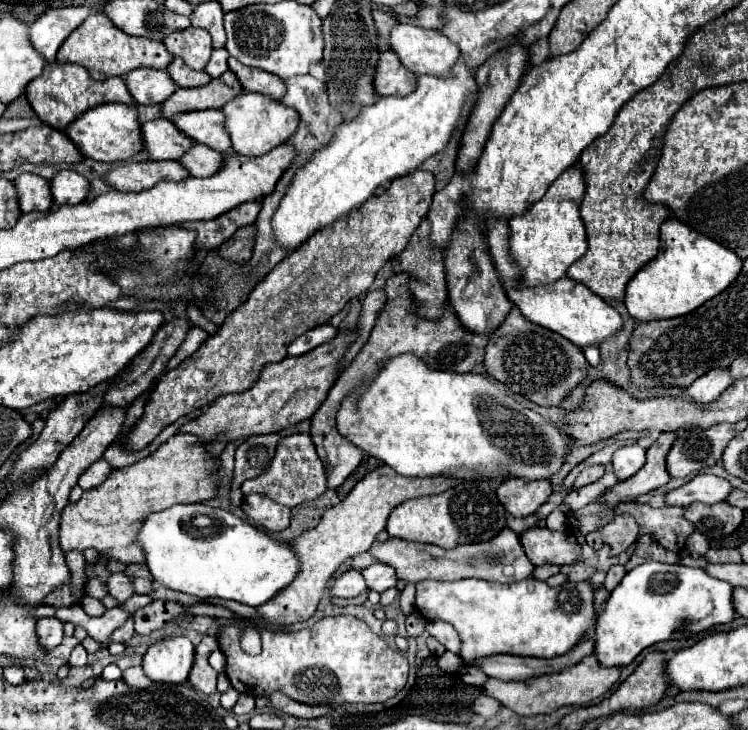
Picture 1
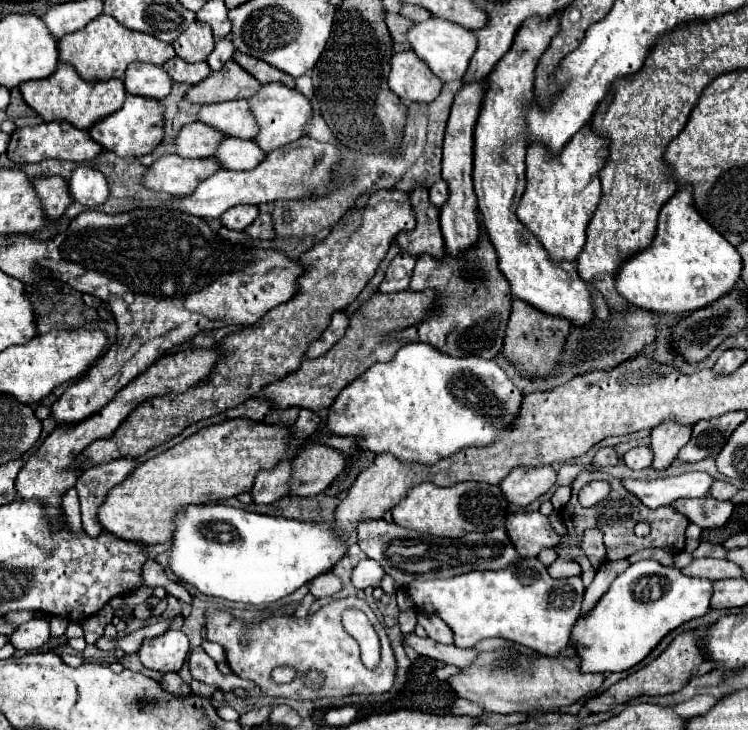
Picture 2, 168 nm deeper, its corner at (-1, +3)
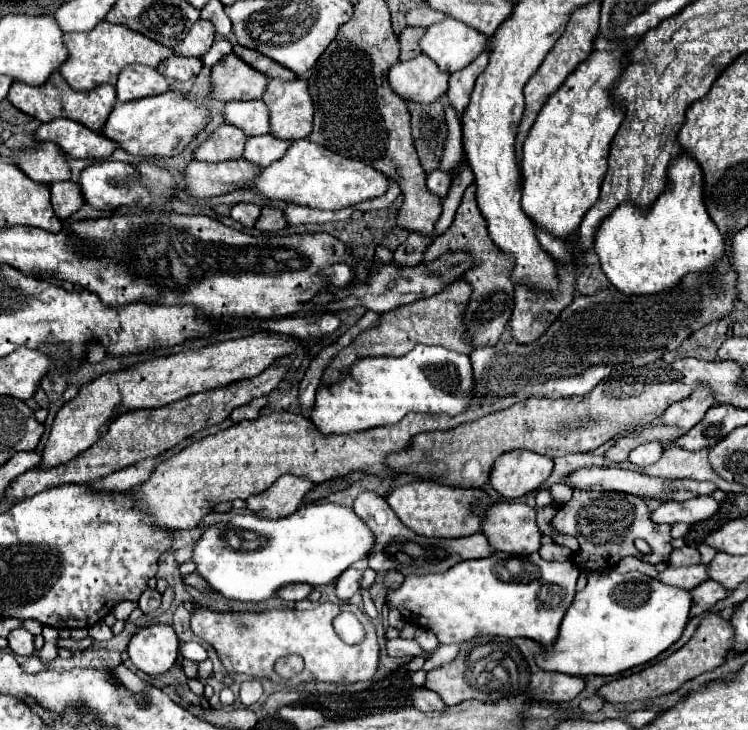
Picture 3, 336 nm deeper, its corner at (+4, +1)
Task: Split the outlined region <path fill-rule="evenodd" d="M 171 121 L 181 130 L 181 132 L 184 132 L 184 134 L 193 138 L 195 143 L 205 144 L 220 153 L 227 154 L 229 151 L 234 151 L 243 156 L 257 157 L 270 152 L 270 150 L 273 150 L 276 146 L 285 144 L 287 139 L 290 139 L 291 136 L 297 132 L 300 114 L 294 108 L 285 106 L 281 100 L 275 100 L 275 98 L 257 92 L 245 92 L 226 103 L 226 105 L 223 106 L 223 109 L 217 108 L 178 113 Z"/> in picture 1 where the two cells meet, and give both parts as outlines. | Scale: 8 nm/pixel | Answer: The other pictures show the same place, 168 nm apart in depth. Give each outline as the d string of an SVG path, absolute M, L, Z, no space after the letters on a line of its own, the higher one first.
M245 92L223 106L228 130L234 151L243 156L263 156L276 146L285 144L290 139L300 122L300 114L294 108L289 108L275 98L257 92Z
M217 108L178 113L171 121L181 130L181 132L190 136L190 138L193 138L195 143L205 144L220 153L227 154L231 151L232 140L228 130L225 128L224 121L226 121L226 117L223 109Z

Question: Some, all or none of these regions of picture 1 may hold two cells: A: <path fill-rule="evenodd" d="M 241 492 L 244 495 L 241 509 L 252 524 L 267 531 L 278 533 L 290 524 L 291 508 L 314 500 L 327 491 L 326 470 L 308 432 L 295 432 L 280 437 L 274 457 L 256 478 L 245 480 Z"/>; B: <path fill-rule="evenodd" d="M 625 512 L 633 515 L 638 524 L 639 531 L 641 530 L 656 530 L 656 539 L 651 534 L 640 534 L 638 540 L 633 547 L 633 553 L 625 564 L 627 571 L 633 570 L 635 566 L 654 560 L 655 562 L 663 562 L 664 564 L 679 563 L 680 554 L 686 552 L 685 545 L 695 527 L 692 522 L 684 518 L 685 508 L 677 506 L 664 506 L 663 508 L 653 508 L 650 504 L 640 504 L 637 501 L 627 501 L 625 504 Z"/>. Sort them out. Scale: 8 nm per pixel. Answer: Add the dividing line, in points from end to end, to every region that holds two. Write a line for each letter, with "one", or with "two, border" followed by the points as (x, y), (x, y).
A: two, border (244, 496), (252, 492), (261, 493), (273, 501), (286, 505), (290, 509)
B: two, border (655, 541), (667, 549), (679, 554)

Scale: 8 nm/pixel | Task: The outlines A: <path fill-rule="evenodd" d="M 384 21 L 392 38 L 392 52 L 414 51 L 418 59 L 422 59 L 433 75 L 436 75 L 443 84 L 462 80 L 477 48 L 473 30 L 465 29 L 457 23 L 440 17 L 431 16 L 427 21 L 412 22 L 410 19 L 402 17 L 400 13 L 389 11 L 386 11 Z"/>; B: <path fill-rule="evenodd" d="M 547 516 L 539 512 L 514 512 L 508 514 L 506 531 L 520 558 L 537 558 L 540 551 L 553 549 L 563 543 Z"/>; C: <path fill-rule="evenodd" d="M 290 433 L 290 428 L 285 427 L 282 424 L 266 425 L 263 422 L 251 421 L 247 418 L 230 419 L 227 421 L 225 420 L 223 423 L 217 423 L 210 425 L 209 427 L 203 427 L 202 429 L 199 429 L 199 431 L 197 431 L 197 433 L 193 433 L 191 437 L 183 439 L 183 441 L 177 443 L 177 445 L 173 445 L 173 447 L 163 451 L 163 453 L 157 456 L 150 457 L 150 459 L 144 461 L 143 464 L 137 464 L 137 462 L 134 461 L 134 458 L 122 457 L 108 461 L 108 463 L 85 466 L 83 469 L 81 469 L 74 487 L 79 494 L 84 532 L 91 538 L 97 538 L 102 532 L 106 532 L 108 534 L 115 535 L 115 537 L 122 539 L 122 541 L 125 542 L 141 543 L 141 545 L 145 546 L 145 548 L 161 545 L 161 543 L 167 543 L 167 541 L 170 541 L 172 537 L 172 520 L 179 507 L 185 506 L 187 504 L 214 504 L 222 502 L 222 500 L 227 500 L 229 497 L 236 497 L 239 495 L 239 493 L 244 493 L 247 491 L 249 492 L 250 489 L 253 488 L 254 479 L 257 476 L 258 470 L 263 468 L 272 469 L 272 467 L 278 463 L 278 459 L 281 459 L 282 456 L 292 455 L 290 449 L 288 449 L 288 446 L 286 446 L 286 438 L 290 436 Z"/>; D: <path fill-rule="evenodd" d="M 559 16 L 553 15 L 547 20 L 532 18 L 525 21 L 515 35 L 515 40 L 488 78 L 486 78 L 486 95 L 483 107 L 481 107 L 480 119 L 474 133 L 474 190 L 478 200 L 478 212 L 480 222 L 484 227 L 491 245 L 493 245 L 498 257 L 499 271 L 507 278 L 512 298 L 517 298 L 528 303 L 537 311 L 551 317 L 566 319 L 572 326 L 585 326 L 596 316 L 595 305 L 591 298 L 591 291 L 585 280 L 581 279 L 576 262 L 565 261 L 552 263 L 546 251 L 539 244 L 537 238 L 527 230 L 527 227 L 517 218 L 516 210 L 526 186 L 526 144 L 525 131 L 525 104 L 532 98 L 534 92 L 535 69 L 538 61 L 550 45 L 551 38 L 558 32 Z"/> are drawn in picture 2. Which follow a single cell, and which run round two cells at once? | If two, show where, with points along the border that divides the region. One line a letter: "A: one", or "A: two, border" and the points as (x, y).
A: two, border (413, 22), (405, 34), (410, 49)
B: one
C: two, border (138, 465), (106, 493), (96, 509), (96, 519), (102, 531)
D: one

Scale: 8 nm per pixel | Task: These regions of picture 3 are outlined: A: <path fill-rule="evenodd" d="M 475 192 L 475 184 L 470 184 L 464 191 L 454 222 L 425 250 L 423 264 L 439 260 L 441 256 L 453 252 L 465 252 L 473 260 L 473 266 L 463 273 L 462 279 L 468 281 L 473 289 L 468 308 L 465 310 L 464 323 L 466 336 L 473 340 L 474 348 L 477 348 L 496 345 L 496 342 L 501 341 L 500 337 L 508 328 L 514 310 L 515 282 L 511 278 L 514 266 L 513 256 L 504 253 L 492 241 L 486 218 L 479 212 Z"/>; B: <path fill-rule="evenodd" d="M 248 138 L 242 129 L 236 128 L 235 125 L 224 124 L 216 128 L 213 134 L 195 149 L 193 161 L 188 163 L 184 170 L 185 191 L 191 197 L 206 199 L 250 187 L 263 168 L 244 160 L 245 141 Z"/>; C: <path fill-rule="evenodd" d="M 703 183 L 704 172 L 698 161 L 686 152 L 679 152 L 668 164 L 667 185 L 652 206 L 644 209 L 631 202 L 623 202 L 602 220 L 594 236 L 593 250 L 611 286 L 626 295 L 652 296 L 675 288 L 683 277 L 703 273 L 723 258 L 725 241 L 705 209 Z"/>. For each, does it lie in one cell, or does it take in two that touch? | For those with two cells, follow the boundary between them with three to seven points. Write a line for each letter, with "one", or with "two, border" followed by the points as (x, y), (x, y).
A: one
B: two, border (242, 158), (220, 162), (193, 160)
C: one

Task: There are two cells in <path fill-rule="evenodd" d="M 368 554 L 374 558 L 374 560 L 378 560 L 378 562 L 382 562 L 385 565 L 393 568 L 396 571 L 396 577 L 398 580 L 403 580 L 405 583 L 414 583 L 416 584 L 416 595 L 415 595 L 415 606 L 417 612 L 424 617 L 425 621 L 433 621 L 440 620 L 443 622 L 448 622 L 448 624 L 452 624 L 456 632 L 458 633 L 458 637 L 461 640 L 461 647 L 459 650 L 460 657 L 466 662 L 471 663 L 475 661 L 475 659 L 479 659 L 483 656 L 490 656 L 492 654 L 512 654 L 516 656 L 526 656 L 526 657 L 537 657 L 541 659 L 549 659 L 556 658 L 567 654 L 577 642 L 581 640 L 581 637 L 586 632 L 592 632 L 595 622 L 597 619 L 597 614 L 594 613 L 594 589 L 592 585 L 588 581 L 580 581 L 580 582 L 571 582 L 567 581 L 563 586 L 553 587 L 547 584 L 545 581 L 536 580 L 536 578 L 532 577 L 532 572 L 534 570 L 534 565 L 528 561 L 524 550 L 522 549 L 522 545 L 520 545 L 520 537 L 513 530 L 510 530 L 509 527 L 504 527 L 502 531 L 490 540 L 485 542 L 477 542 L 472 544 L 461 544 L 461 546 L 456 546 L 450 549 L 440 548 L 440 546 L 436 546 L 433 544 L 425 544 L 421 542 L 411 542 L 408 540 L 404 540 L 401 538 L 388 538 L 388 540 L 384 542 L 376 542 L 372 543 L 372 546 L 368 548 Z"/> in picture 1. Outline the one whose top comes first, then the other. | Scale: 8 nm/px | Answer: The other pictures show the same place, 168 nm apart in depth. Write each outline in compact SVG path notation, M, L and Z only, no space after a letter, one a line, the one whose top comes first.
M506 526L488 541L461 544L450 549L390 537L384 542L374 541L367 552L374 560L393 568L398 580L414 584L426 579L452 582L466 578L510 584L529 578L534 570L520 545L519 535Z
M532 576L510 584L477 578L452 582L426 579L416 584L415 606L425 621L440 620L454 626L461 640L459 654L466 663L492 654L549 659L567 654L586 632L592 632L597 619L594 589L588 581L567 581L563 586L553 587Z

